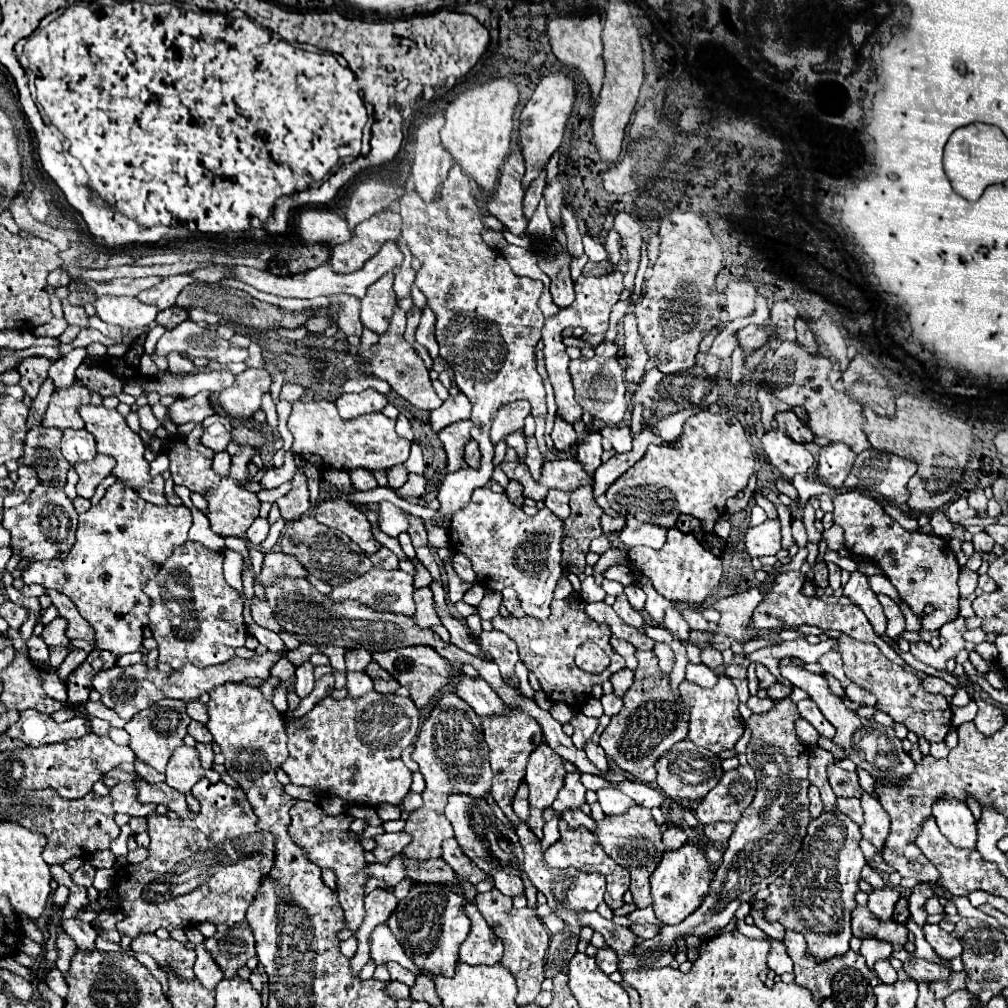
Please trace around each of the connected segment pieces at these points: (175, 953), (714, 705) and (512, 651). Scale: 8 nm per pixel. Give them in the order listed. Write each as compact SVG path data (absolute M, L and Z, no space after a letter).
M141 934L141 936L133 938L131 948L135 952L147 952L157 964L173 968L173 972L177 972L177 976L185 976L187 980L195 978L195 974L193 974L195 952L173 938L159 940L155 934Z
M719 676L719 682L715 684L715 688L701 688L689 680L683 680L679 684L679 692L681 698L685 700L685 704L691 710L691 722L689 722L689 740L695 746L707 748L715 754L723 752L723 750L731 750L735 746L735 742L741 738L743 734L743 720L741 714L737 710L737 690L731 684L731 680L727 676Z
M489 630L481 632L481 648L489 648L493 652L493 660L497 662L499 670L503 676L509 676L509 672L515 672L515 664L519 662L517 656L517 644L507 638L499 630Z

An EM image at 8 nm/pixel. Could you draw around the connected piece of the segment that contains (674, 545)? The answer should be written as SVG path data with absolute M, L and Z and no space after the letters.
M669 528L669 540L665 548L653 550L653 548L631 548L629 550L631 566L647 576L653 582L653 588L667 600L681 602L681 604L703 604L709 592L719 584L721 580L721 560L707 552L693 534L683 534L677 528Z

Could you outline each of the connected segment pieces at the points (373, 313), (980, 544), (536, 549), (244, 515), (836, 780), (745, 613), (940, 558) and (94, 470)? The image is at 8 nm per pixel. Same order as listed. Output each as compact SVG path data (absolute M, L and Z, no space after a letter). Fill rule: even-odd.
M387 272L375 284L367 288L365 298L361 300L361 322L369 330L381 334L389 324L389 316L393 316L393 308L397 304L397 296L393 292L395 272Z
M979 532L979 534L973 534L973 548L975 548L975 552L979 552L979 554L991 554L991 548L993 548L993 540L985 534L985 532Z
M489 486L477 488L471 502L453 516L449 526L449 546L471 560L477 582L489 590L515 588L525 614L539 620L549 618L553 590L563 576L563 538L563 522L551 510L543 508L535 516L527 516L509 502L507 494L497 494Z
M241 422L241 424L233 426L233 442L239 446L239 450L231 456L229 476L215 474L213 468L211 468L211 460L207 460L197 450L189 450L181 436L169 438L163 446L163 452L169 456L169 462L171 462L169 464L171 480L177 486L187 486L191 492L199 492L201 496L205 496L205 500L207 500L205 516L211 522L211 530L219 536L237 536L237 538L241 538L247 532L247 528L251 526L251 522L259 516L259 498L257 498L257 494L253 494L245 488L245 484L251 482L251 474L249 474L247 466L259 454L259 450L267 442L267 438L263 436L263 432L259 428L255 428L255 426L251 428L249 424Z
M829 764L827 774L829 774L829 784L837 796L843 796L843 798L861 796L857 772L847 772L847 770L839 768L837 764Z
M749 588L743 594L721 598L713 604L713 608L721 614L719 626L713 632L713 638L709 632L697 632L691 630L689 644L695 644L697 648L715 648L719 652L727 650L733 642L747 642L751 634L747 632L747 626L751 622L751 614L757 608L757 604L763 600L763 592L759 588Z
M859 490L843 492L833 498L835 524L845 530L845 548L863 560L877 562L891 584L899 590L899 596L909 608L921 616L923 630L939 630L943 624L951 622L959 614L959 564L955 552L949 548L947 540L935 534L909 532L901 528L891 516L885 514L881 504L861 494ZM925 606L933 606L931 614L925 614Z
M97 454L91 462L75 464L75 470L79 474L77 494L81 498L91 500L93 494L95 494L95 488L99 486L99 482L103 478L107 478L113 468L115 468L115 460L111 456L105 456L105 454Z

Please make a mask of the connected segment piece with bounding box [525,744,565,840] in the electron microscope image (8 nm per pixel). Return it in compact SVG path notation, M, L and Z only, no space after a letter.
M541 744L529 758L525 784L529 786L529 818L527 826L541 840L543 838L543 810L551 808L557 792L563 788L565 768L563 758L557 756L547 744Z

